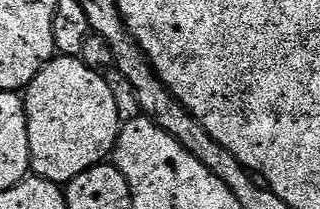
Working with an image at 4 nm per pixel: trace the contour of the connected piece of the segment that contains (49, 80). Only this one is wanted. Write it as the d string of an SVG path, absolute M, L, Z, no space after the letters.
M55 56L24 91L28 116L30 169L49 182L69 184L80 172L101 166L118 143L120 119L112 88L81 57Z

